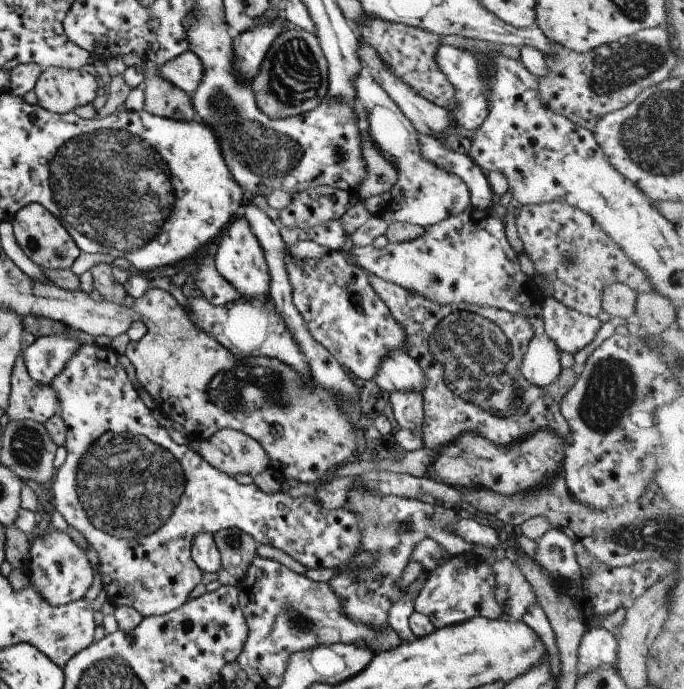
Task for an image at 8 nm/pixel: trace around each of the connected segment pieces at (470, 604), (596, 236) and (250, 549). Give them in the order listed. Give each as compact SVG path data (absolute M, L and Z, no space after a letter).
M453 552L441 565L427 572L424 585L412 600L414 611L424 614L435 629L450 627L476 616L498 619L502 609L494 599L495 586L493 569L479 560L475 552Z
M561 200L522 206L515 211L515 228L535 274L550 282L551 296L582 315L595 317L599 314L602 288L608 284L625 284L636 293L652 290L645 273L625 256L587 213Z
M226 528L212 533L220 554L218 581L235 586L244 577L250 560L256 555L256 542L243 531Z

